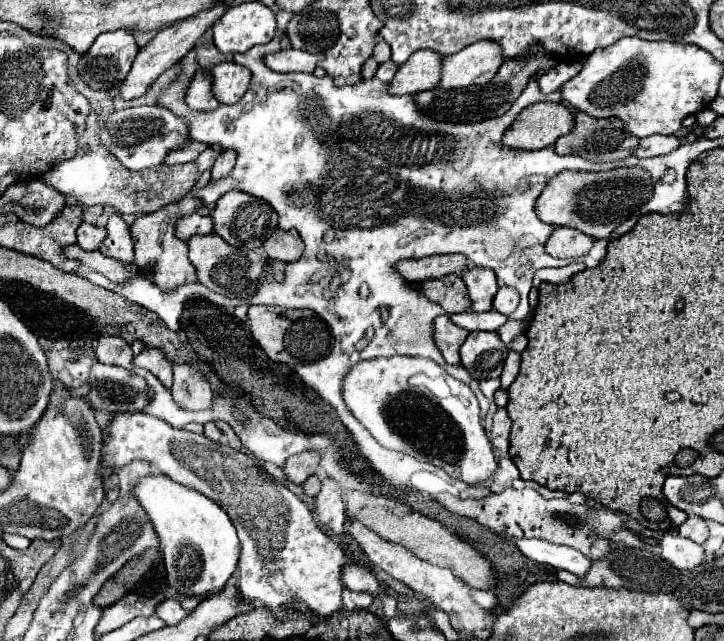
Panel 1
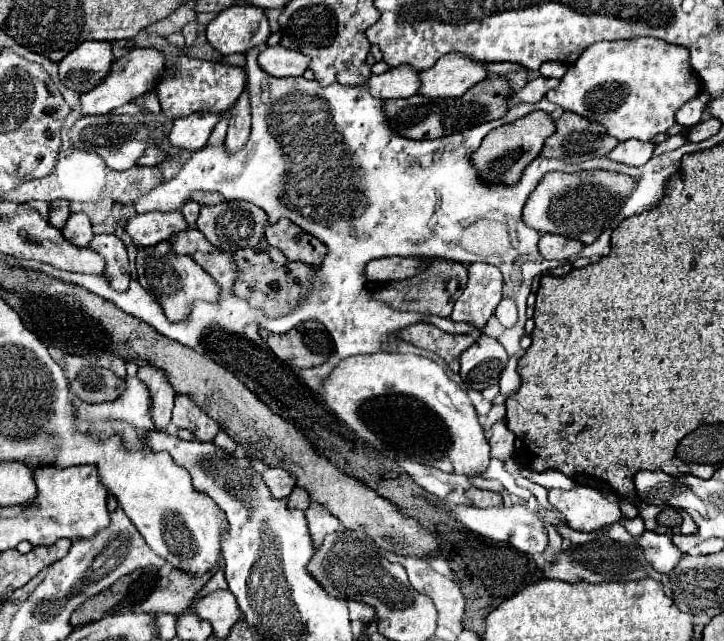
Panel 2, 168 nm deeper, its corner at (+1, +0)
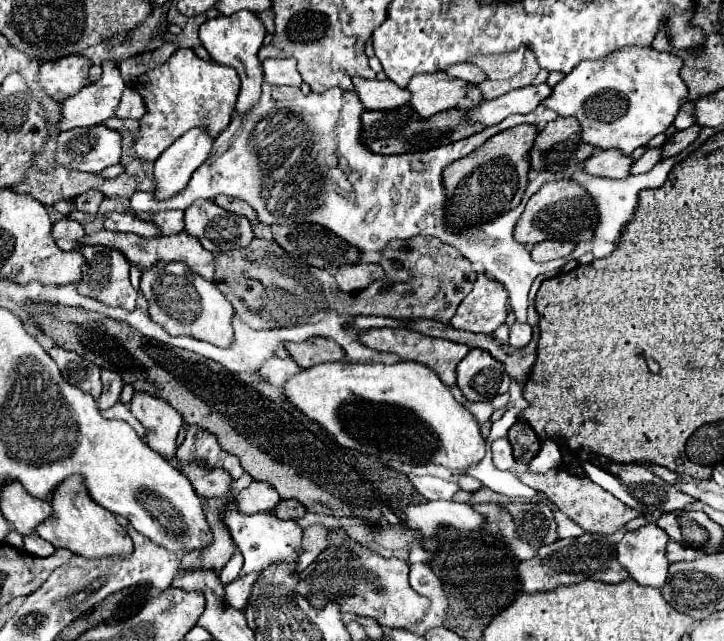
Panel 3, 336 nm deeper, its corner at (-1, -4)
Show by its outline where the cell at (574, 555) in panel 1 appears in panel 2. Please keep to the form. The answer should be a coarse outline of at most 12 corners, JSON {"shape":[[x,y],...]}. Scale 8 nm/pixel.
{"shape":[[539,504],[475,508],[455,506],[453,516],[483,538],[543,554],[547,530]]}

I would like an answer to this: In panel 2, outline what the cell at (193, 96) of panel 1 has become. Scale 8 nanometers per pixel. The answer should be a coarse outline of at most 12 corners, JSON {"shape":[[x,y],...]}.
{"shape":[[189,114],[173,122],[169,140],[181,150],[201,150],[219,116]]}

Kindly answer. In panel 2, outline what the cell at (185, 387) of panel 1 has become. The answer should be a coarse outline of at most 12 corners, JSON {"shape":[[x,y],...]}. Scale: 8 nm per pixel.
{"shape":[[185,394],[175,396],[171,422],[213,440],[217,422]]}

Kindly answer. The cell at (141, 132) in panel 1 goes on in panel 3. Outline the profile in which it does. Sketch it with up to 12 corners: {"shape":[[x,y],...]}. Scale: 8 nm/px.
{"shape":[[103,124],[57,136],[55,162],[99,174],[119,164],[121,134]]}

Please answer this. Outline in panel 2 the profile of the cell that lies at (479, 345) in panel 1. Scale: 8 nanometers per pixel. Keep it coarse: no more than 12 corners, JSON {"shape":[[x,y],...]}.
{"shape":[[481,334],[461,354],[461,378],[483,390],[507,366],[503,344]]}

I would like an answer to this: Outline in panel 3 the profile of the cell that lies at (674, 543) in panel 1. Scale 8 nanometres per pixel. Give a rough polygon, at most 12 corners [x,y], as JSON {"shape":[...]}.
{"shape":[[651,522],[623,534],[617,558],[635,582],[661,588],[667,532]]}

